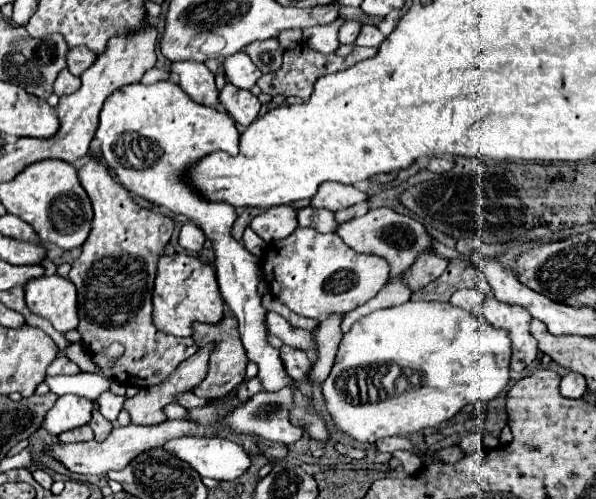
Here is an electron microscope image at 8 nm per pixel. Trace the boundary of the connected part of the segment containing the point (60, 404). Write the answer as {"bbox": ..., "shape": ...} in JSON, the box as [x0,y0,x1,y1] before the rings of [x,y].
{"bbox":[42,395,94,435],"shape":[[[64,395],[48,411],[42,427],[54,435],[60,435],[64,431],[88,425],[92,419],[92,411],[94,411],[94,403],[90,399]]]}

